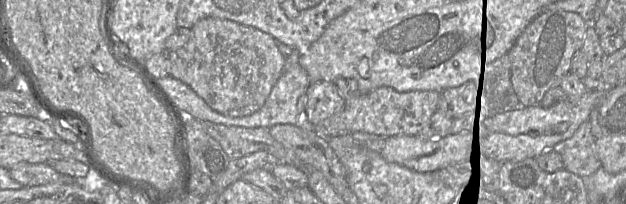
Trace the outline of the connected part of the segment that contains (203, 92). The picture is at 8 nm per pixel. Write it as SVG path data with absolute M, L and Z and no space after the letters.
M215 17L201 19L191 29L192 37L187 44L167 52L171 76L188 85L209 107L221 114L242 117L258 111L284 71L286 58L279 51L276 40L257 28Z

